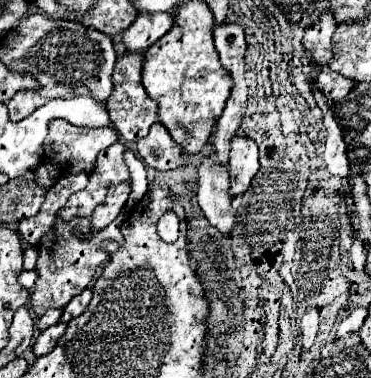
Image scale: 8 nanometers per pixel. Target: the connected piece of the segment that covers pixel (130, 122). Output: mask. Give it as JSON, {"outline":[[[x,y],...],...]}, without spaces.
{"outline":[[[123,54],[117,58],[113,70],[113,94],[107,100],[107,112],[111,116],[111,122],[127,142],[137,142],[139,138],[143,138],[149,132],[151,124],[157,122],[157,102],[147,96],[141,84],[141,62],[143,54]]]}

